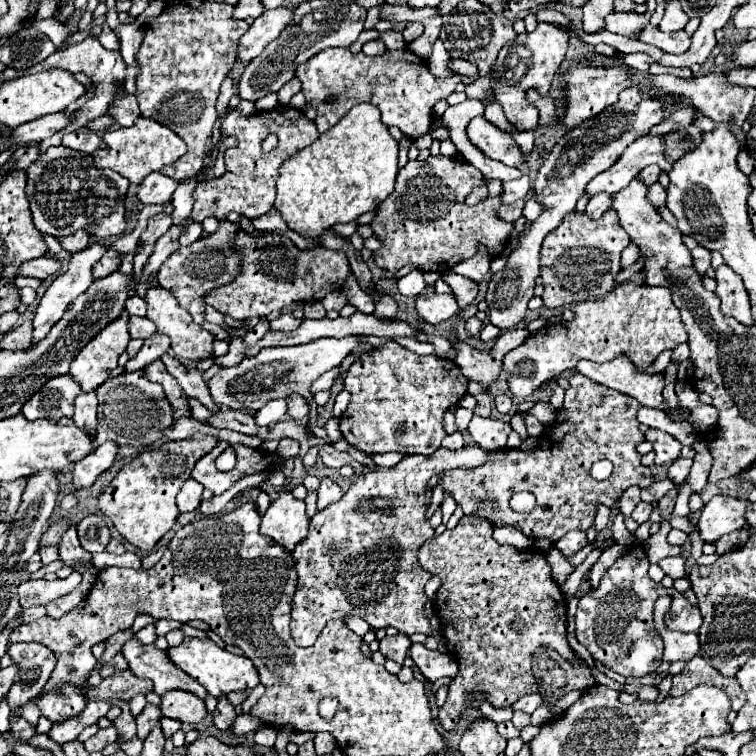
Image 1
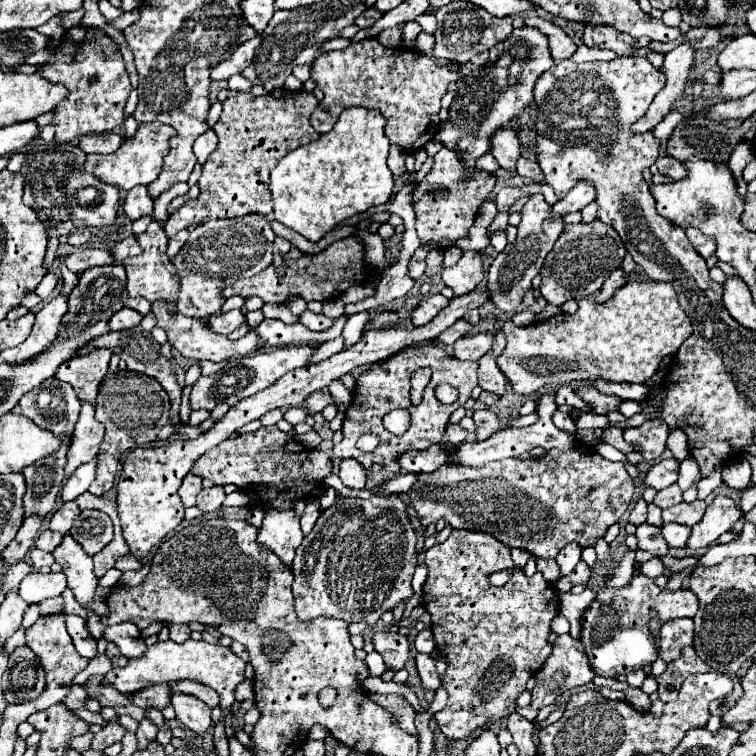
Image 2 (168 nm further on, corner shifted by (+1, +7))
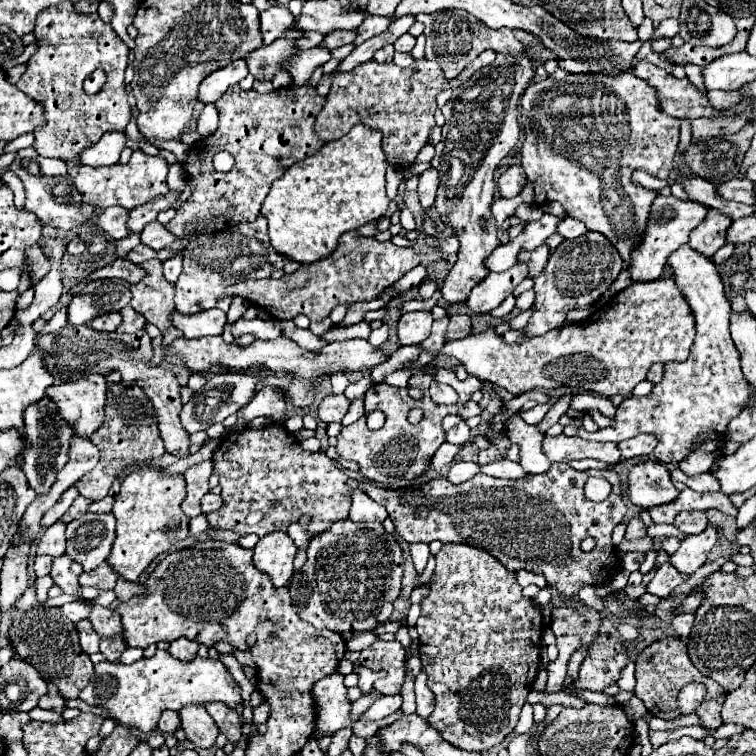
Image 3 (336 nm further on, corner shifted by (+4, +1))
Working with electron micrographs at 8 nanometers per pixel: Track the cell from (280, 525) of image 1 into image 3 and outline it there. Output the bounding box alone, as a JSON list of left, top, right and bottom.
[254,532,298,588]

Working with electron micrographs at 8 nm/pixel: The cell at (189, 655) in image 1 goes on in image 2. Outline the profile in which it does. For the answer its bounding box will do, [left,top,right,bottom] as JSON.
[103,638,247,739]

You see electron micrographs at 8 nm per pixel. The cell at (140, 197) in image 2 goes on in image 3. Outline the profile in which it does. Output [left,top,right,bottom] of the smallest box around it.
[96,208,128,240]

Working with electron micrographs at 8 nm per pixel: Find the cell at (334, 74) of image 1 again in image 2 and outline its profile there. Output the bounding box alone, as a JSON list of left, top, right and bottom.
[311,38,459,152]

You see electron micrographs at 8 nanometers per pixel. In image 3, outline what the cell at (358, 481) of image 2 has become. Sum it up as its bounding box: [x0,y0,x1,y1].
[350,492,388,522]

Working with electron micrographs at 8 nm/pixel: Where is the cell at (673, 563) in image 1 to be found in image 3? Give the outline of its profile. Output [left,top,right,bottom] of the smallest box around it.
[618,536,654,554]

